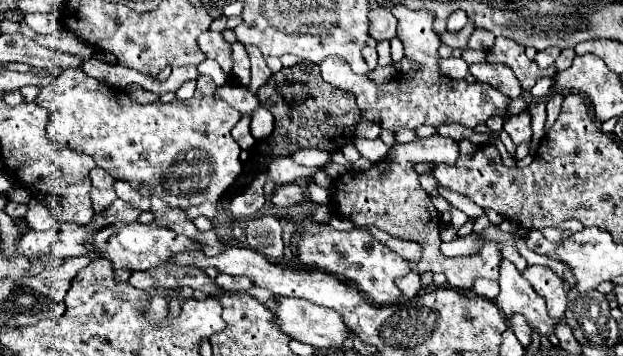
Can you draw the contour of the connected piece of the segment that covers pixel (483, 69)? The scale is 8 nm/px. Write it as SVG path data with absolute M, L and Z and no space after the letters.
M488 61L472 63L470 73L474 75L476 81L482 81L482 83L496 87L512 99L522 95L522 87L518 85L518 79L514 77L514 73L506 65L496 65L496 63L488 63Z

